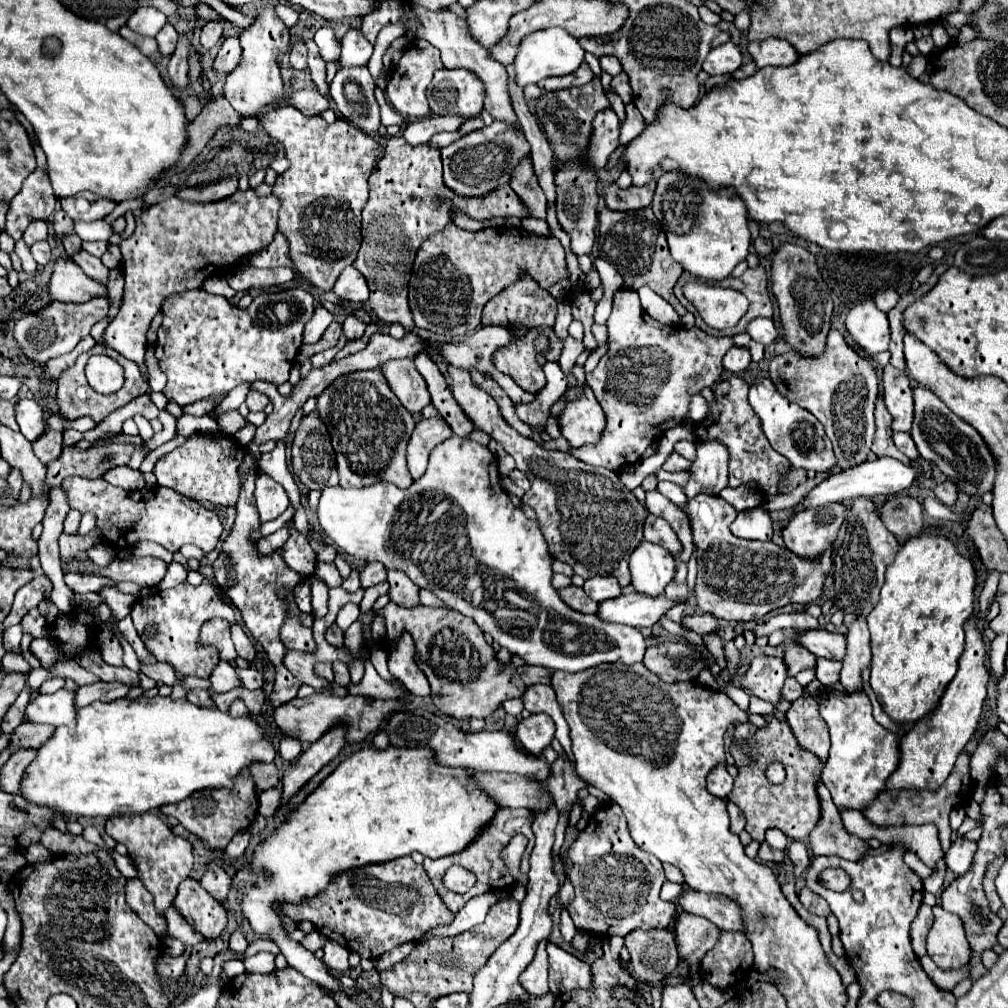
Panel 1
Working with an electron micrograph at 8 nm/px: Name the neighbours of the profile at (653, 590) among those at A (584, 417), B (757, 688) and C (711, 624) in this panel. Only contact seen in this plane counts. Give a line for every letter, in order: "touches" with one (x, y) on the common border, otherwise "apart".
A: apart
B: apart
C: apart

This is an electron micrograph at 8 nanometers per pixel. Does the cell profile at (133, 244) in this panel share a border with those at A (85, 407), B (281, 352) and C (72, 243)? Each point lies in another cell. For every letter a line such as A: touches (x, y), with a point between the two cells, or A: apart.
A: touches (117, 352)
B: touches (177, 292)
C: apart

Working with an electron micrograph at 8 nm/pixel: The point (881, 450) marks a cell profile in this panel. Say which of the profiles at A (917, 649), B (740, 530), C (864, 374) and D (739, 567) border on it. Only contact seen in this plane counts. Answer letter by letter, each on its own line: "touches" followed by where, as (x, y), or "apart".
A: apart
B: apart
C: touches (874, 420)
D: apart

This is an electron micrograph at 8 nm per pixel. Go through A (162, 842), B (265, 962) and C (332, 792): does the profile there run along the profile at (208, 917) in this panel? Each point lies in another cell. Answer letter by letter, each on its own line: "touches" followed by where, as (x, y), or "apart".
A: touches (177, 888)
B: apart
C: touches (223, 907)

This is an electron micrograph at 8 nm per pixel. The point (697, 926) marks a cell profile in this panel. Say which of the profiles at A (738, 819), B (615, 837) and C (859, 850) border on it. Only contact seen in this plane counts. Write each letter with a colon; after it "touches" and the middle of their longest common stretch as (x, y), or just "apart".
A: apart
B: touches (675, 918)
C: apart

